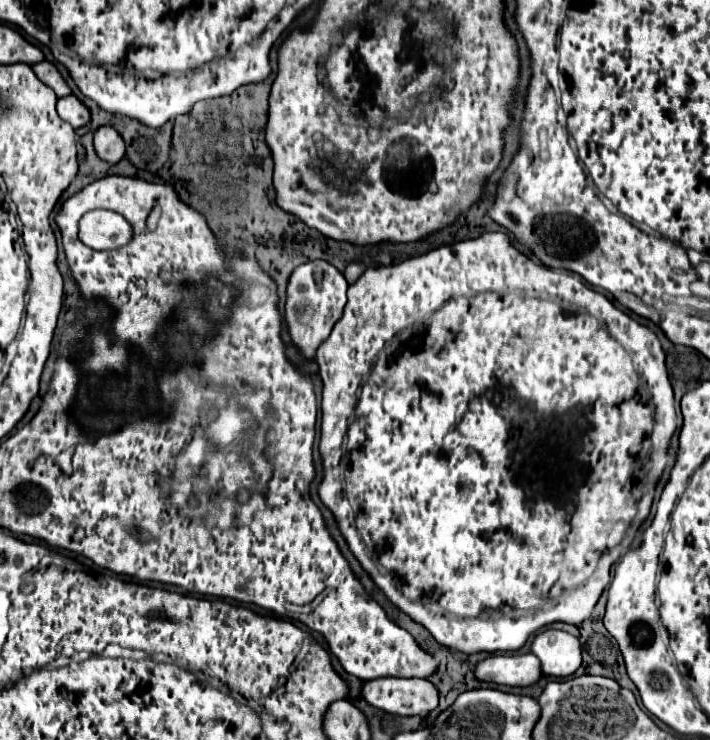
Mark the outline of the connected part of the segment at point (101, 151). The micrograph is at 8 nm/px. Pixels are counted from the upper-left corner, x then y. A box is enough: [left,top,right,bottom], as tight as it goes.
[93,126,125,164]

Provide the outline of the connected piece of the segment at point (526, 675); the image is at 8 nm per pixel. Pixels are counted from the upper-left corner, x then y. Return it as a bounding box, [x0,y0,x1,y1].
[475,654,539,686]

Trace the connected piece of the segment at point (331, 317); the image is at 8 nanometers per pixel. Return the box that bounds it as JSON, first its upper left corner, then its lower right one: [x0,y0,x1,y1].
[285,260,349,362]

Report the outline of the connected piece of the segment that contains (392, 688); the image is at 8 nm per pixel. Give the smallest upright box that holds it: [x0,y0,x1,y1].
[363,678,439,716]

